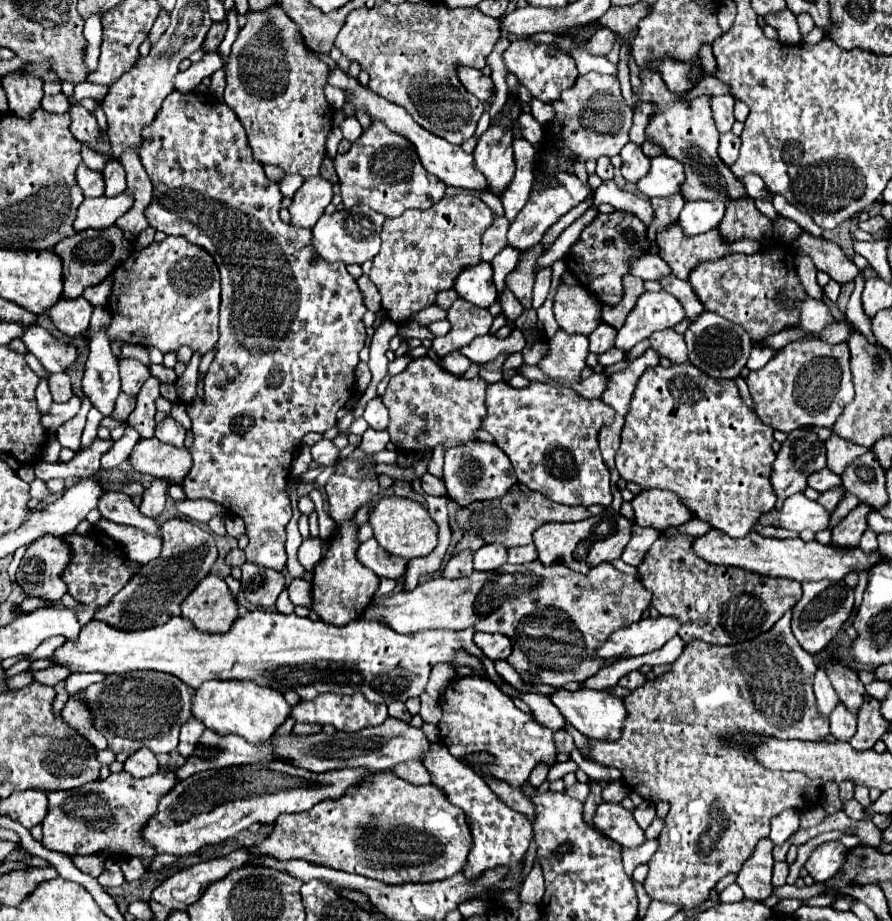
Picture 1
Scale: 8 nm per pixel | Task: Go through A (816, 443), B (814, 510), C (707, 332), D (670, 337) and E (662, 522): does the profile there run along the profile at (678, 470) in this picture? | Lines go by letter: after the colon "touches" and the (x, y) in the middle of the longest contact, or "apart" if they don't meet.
A: touches (770, 482)
B: touches (765, 513)
C: touches (707, 374)
D: touches (680, 363)
E: touches (676, 494)

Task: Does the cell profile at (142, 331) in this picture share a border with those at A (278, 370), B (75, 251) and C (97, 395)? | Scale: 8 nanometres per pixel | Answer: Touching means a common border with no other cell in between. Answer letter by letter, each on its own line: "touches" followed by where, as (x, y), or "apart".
A: touches (218, 272)
B: touches (123, 262)
C: touches (107, 324)

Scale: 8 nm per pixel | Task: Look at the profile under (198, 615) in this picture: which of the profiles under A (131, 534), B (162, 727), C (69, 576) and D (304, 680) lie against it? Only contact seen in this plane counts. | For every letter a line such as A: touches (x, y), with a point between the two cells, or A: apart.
A: apart
B: apart
C: apart
D: touches (207, 631)

